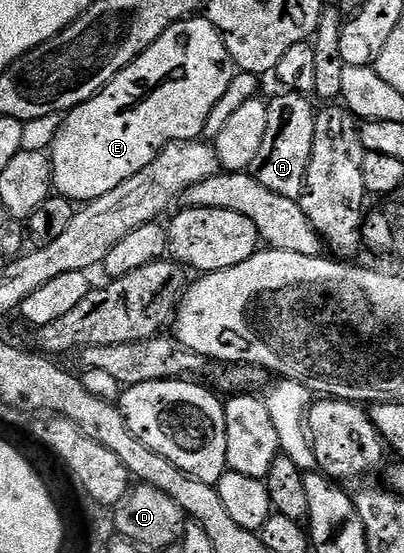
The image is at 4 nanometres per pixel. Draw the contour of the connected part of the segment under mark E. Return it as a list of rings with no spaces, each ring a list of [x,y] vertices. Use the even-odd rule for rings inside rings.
[[[192,16],[181,22],[174,22],[154,44],[145,48],[145,52],[141,52],[141,56],[134,58],[109,85],[98,90],[93,97],[85,100],[81,105],[74,106],[73,109],[67,111],[55,137],[55,142],[49,151],[51,184],[54,193],[58,197],[68,198],[70,202],[76,204],[92,202],[97,200],[97,196],[105,196],[105,192],[113,192],[113,188],[117,188],[117,184],[125,184],[125,180],[129,180],[129,176],[137,176],[137,172],[141,172],[141,168],[149,165],[169,144],[196,141],[202,135],[205,124],[209,120],[209,112],[213,112],[213,108],[217,108],[217,100],[221,100],[221,96],[225,96],[225,91],[229,89],[229,84],[235,79],[236,73],[237,67],[235,61],[229,56],[229,48],[225,48],[225,40],[219,35],[217,28],[213,28],[213,24],[207,17]]]

